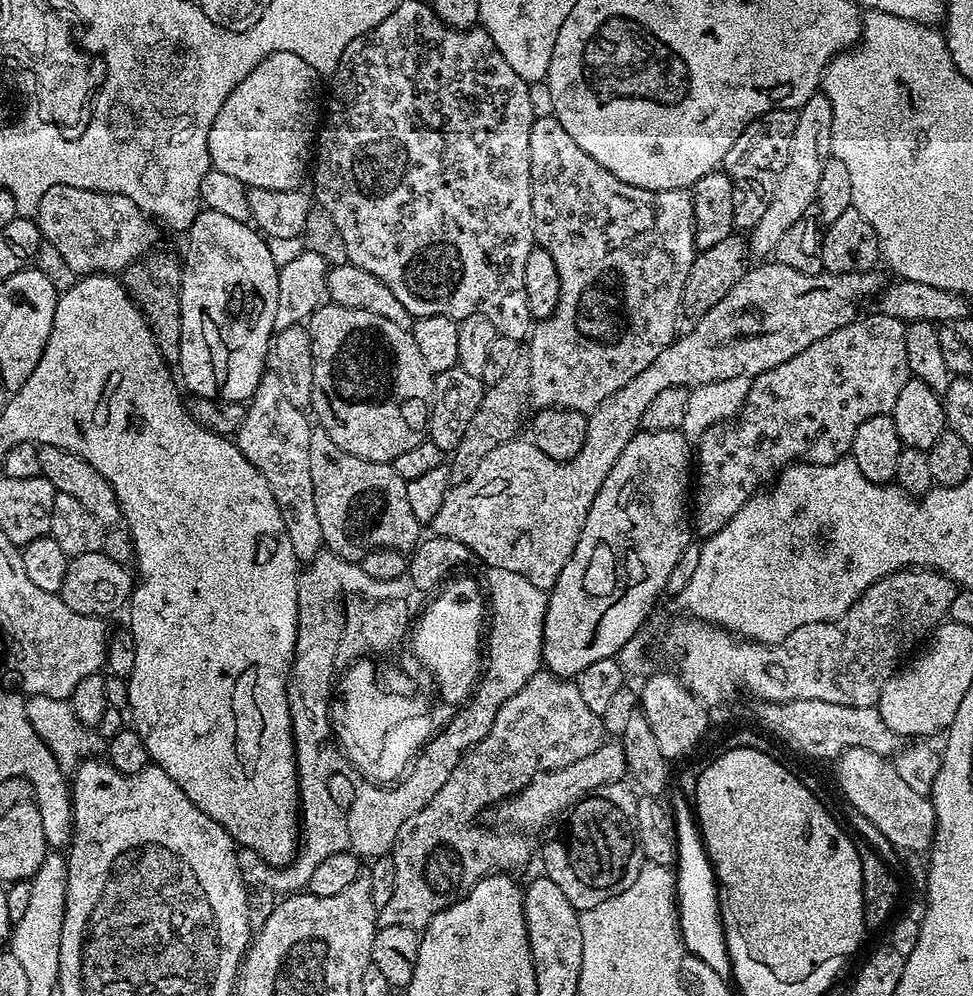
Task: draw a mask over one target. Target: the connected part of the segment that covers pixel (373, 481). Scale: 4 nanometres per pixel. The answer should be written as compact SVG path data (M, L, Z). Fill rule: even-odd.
M319 426L313 427L310 434L310 478L314 486L314 510L318 514L318 526L322 526L324 548L338 558L359 562L365 554L377 550L408 554L421 539L422 525L418 518L414 518L414 510L410 510L410 502L406 499L408 481L394 474L391 463L375 464L346 454Z

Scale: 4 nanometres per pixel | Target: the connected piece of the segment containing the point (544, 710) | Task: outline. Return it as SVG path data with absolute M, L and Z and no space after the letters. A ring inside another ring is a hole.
M547 670L535 672L518 694L502 702L490 730L465 752L458 766L454 766L454 774L450 774L446 786L430 798L424 809L407 818L398 830L396 844L390 853L394 862L394 894L390 902L378 910L379 927L406 926L423 930L443 908L449 908L453 900L466 895L483 876L489 873L516 874L519 868L526 867L532 856L532 844L524 837L527 835L516 830L491 832L472 819L487 804L495 806L509 796L515 796L539 772L553 772L555 768L578 762L578 758L586 758L586 754L594 754L605 740L604 721L582 702L575 679L556 676Z

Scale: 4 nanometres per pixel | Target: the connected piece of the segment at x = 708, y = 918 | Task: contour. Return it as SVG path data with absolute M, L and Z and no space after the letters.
M678 788L670 792L670 803L676 822L676 895L677 912L680 915L680 933L686 949L698 957L701 965L719 977L729 979L732 965L729 958L728 943L725 940L723 920L719 911L718 881L712 864L708 860L699 827L695 821L691 801Z

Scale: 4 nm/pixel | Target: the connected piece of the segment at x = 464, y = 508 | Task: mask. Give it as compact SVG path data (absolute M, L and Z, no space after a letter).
M760 262L757 263L760 264L757 266L757 268L752 268L749 267L747 271L745 271L744 277L739 280L736 285L732 287L730 290L730 294L726 294L726 298L722 298L722 302L718 302L718 306L714 306L711 310L709 310L704 317L701 318L701 320L695 321L691 325L692 328L689 330L688 333L685 334L680 334L677 335L676 339L672 341L672 343L666 345L664 349L662 350L662 354L658 354L658 358L654 358L654 362L650 362L650 366L646 366L646 370L642 370L642 374L638 374L631 380L630 382L626 382L626 386L622 386L621 388L618 389L614 394L610 394L605 400L602 401L602 403L599 404L597 408L593 408L590 415L588 416L588 425L586 426L586 440L582 442L582 448L578 450L578 454L569 460L555 460L554 458L550 458L546 454L542 454L542 450L538 450L538 446L534 446L531 442L531 439L524 438L524 440L520 440L521 438L513 438L511 440L507 440L504 444L500 444L495 448L494 450L490 450L489 452L483 453L479 457L480 460L476 464L476 469L473 470L472 473L469 474L468 477L465 478L464 481L461 482L461 484L456 484L453 483L451 487L449 487L448 493L446 494L446 498L442 502L442 506L438 506L438 514L434 514L434 518L432 519L432 523L430 525L431 531L435 533L437 536L445 536L446 538L454 538L458 542L462 542L467 546L467 548L472 551L473 557L478 561L480 560L485 560L487 563L487 567L489 569L491 568L501 568L502 570L510 570L514 571L515 574L520 574L522 577L526 578L527 581L532 582L534 586L538 588L543 588L545 590L550 590L554 586L554 582L558 578L558 574L562 572L562 566L566 564L568 559L570 558L570 554L574 552L574 546L578 544L578 538L582 534L582 530L584 529L584 523L586 522L586 514L590 514L590 506L594 502L594 498L598 494L598 490L602 486L602 482L606 482L606 474L610 474L610 470L614 466L614 462L618 462L618 458L622 454L622 450L626 450L626 446L631 442L632 437L636 435L638 429L640 428L640 419L642 418L642 414L646 410L646 406L650 406L650 402L652 399L654 399L655 396L658 394L662 394L662 390L666 390L667 388L687 388L689 390L693 388L697 388L700 384L709 384L710 382L722 382L726 378L738 378L739 376L747 376L749 378L755 378L760 376L762 373L764 373L766 370L770 370L774 366L778 366L782 362L786 362L790 358L794 358L794 354L802 354L802 350L806 350L806 346L810 346L814 342L818 342L822 338L826 338L826 334L834 334L834 330L838 330L842 326L846 326L847 324L851 324L853 320L857 319L858 316L858 311L856 312L856 307L859 306L860 303L863 302L863 300L868 300L871 298L876 298L879 297L880 293L884 291L886 287L886 279L884 280L884 276L882 273L880 273L880 270L873 270L871 272L826 272L826 271L819 271L819 272L813 272L811 274L806 273L806 272L799 272L798 270L794 270L790 266L786 266L785 264L778 264L775 262Z

